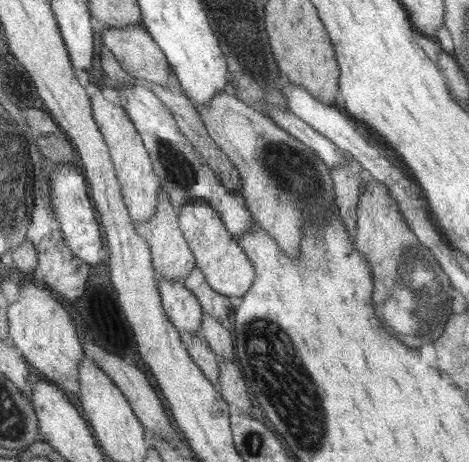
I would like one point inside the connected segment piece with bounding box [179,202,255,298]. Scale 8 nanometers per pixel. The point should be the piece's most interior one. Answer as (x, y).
(228, 270)

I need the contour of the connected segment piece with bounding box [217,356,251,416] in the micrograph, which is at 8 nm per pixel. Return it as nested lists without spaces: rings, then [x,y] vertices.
[[[219,356],[219,392],[223,396],[223,400],[227,404],[233,404],[235,408],[239,408],[243,414],[249,416],[249,408],[251,408],[251,400],[249,400],[249,392],[245,386],[243,376],[239,374],[239,368],[235,362],[223,360]]]

